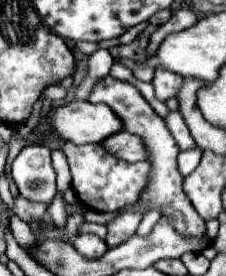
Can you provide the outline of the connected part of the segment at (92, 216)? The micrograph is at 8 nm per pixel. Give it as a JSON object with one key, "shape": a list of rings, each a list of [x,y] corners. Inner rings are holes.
{"shape":[[[86,210],[84,212],[84,220],[86,222],[94,222],[94,224],[108,224],[108,222],[112,222],[116,216],[118,216],[120,212],[114,212],[114,214],[102,214],[102,212],[96,212],[96,210]]]}

